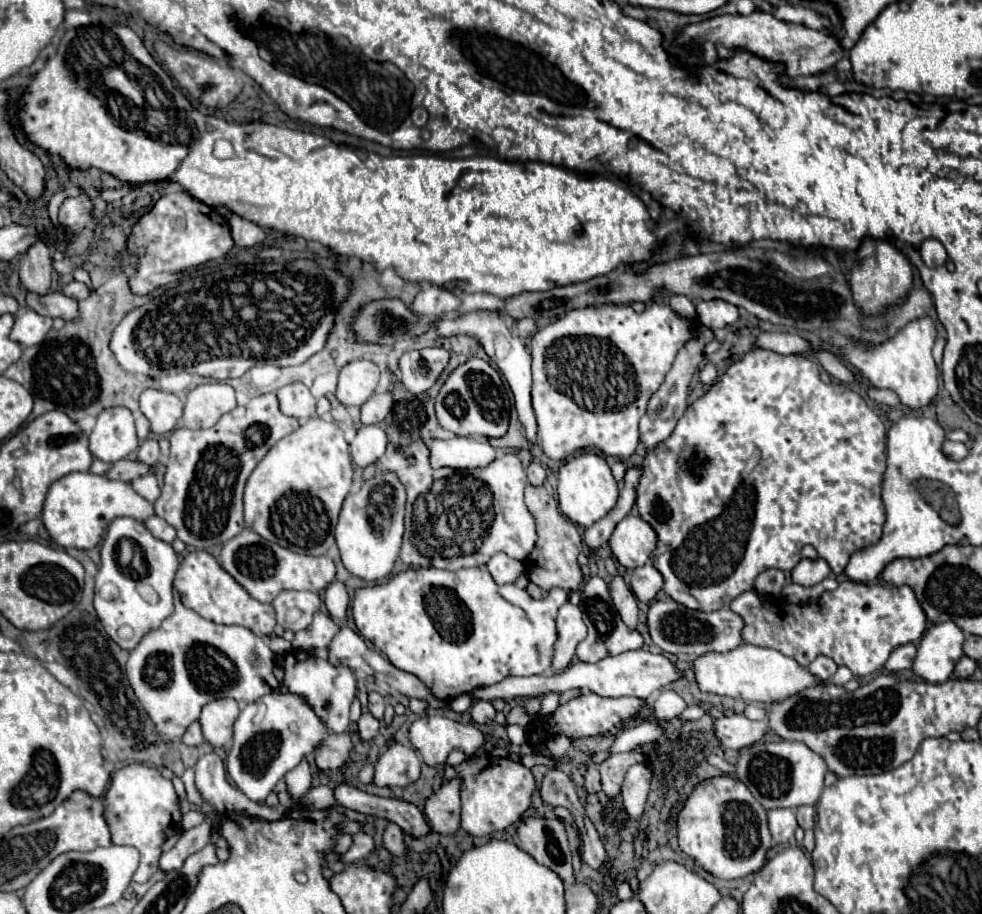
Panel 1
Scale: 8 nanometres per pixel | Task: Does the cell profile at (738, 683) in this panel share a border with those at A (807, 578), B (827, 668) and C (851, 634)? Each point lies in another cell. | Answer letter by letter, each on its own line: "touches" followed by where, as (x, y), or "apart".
A: apart
B: touches (812, 674)
C: touches (778, 651)

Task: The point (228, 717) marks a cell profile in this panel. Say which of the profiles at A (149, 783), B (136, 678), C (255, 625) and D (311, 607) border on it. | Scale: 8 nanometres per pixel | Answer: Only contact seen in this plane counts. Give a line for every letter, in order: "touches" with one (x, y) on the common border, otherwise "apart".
A: apart
B: touches (217, 699)
C: apart
D: apart

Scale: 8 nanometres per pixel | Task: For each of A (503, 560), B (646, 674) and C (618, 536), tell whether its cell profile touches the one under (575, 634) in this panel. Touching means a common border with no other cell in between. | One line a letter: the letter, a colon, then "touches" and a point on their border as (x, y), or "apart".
A: apart
B: touches (563, 669)
C: apart

